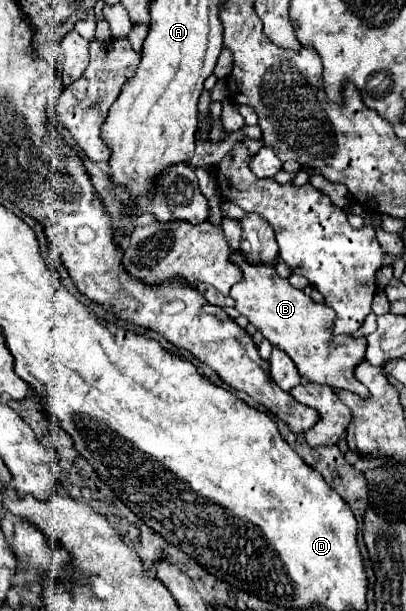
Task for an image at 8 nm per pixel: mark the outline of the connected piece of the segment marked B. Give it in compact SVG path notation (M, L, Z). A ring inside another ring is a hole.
M236 250L230 260L242 270L242 280L230 290L230 298L236 302L234 308L244 314L274 348L284 350L294 360L300 376L368 398L368 390L354 378L354 366L366 354L366 338L334 336L334 312L326 304L316 304L302 290L290 286L286 278L276 274L274 266L250 264L240 250Z

